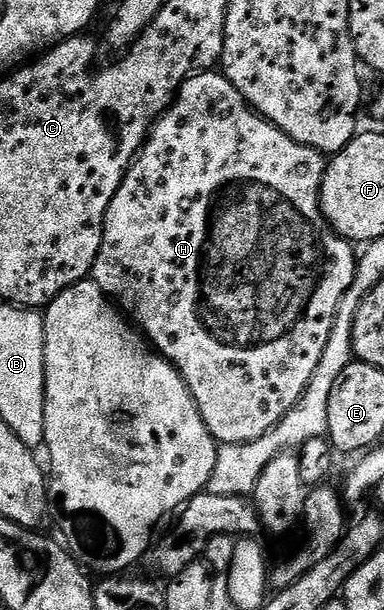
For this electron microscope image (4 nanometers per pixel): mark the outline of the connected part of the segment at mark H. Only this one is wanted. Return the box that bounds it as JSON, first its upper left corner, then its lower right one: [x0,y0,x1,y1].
[93,69,358,444]

